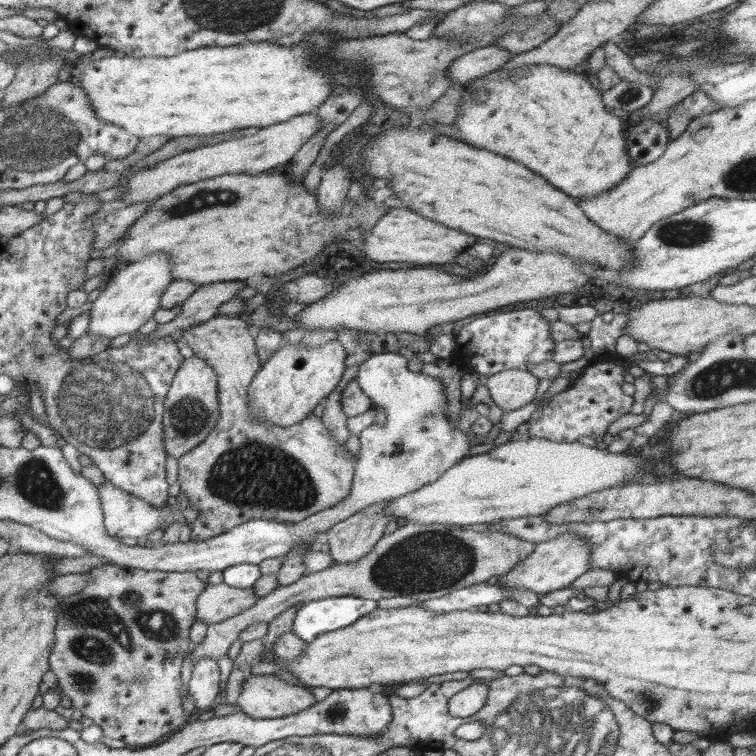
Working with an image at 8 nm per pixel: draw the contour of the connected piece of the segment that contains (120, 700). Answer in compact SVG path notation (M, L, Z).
M104 563L102 567L94 567L88 573L90 584L84 589L72 596L58 600L56 607L56 628L55 643L49 656L49 668L58 679L57 684L61 687L62 692L70 698L74 708L82 712L86 718L91 718L93 724L98 724L103 730L106 737L117 738L128 744L128 746L154 746L158 744L156 740L164 740L164 734L172 734L177 729L188 722L188 716L182 709L182 688L181 668L182 661L186 654L193 652L196 645L190 640L189 632L191 626L197 620L196 599L205 590L205 583L197 577L195 572L162 572L162 571L144 571L140 568L120 567L114 564Z

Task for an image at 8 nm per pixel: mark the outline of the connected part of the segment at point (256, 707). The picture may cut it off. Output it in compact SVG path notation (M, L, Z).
M251 674L242 683L236 703L250 718L282 718L310 708L316 697L306 687L294 686L274 674Z

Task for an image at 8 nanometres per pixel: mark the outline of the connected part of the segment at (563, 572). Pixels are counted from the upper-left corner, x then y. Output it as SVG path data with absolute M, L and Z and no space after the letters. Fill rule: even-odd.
M570 532L562 536L554 537L554 540L535 544L536 550L526 559L518 562L512 571L498 578L498 586L506 589L528 589L538 598L560 589L571 587L574 580L588 571L590 567L590 548L586 540L580 536L574 536Z

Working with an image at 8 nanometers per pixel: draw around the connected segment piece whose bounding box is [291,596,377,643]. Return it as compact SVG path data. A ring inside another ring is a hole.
M338 596L312 600L297 610L291 631L309 643L318 635L354 624L376 608L376 601L361 597Z

